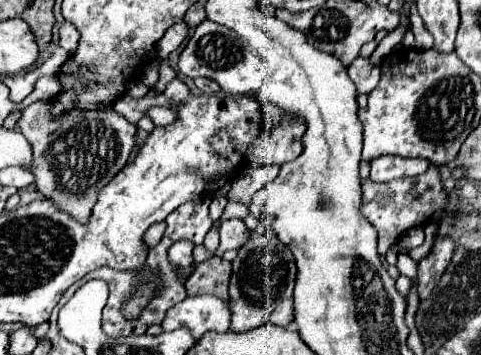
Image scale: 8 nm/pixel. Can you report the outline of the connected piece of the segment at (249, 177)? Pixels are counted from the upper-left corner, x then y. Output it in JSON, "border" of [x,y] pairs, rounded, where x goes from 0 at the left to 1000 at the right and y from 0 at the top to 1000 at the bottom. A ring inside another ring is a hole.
{"border":[[[538,468],[538,473],[509,473],[480,518],[480,535],[472,546],[476,563],[501,569],[509,580],[522,580],[526,552],[534,535],[543,535],[551,518],[559,518],[576,496],[580,468]]]}

